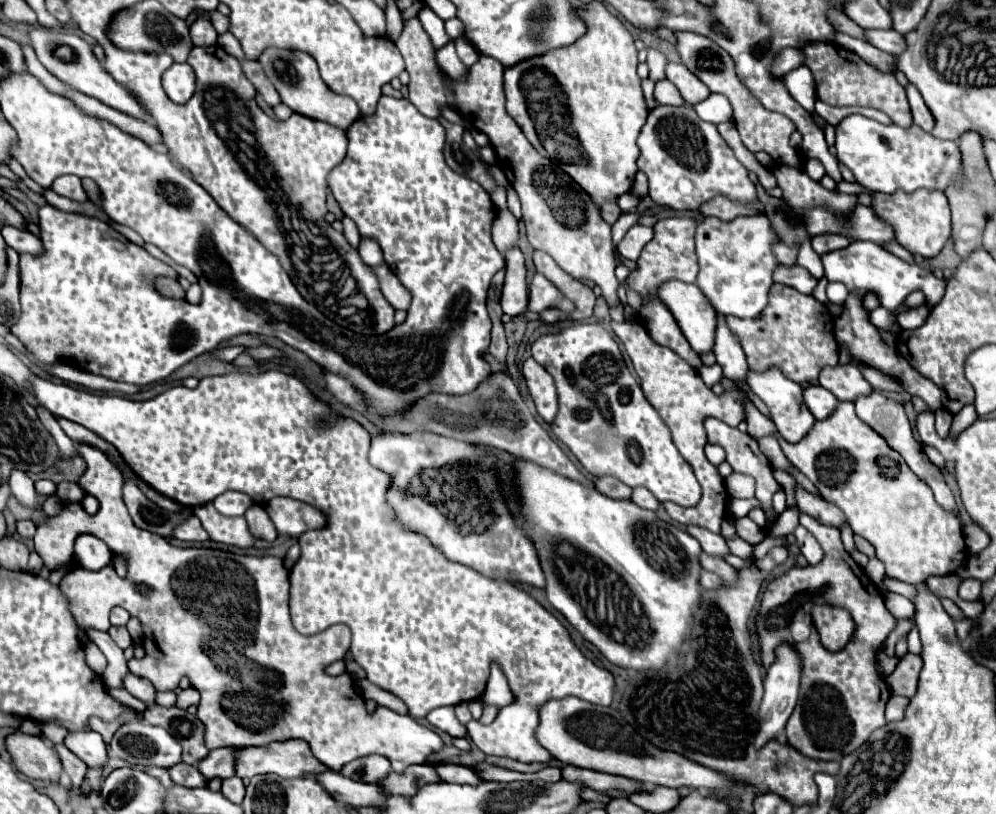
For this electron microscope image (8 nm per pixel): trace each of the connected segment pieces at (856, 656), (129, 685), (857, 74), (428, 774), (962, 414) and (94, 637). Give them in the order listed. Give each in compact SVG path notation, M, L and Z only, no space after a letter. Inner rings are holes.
M800 514L800 524L816 536L816 540L824 550L824 558L816 566L792 568L768 584L768 590L762 596L762 606L756 618L756 632L760 636L762 664L770 666L778 642L782 640L792 642L790 638L792 622L806 622L812 626L814 604L830 604L844 608L854 618L856 628L850 638L852 642L848 642L838 652L830 652L822 646L818 630L814 626L808 640L794 644L802 654L804 672L800 682L802 694L786 724L786 740L804 756L818 760L838 760L858 750L876 728L886 726L884 706L891 692L884 676L876 668L878 662L876 656L878 648L894 628L896 618L886 610L882 594L868 580L862 568L854 564L848 552L844 560L844 546L838 528L818 524L818 520L814 520L808 514Z
M130 674L126 678L126 690L138 698L140 702L144 702L148 708L156 704L156 688L146 680L146 678L138 678L134 674Z
M814 42L800 46L806 52L806 66L812 70L816 80L816 96L832 106L870 106L882 110L898 126L910 126L912 114L906 100L904 86L896 80L892 72L880 72L866 64L858 54L840 48L838 44Z
M420 764L420 766L410 766L406 772L396 774L390 772L386 780L380 784L386 784L386 792L390 794L402 794L402 796L414 796L422 786L426 784L436 784L442 782L436 768L432 764Z
M966 404L966 406L956 414L956 418L954 418L954 422L952 422L952 432L960 432L962 428L970 426L976 418L978 418L978 414L976 414L974 404Z
M90 630L88 638L104 652L104 656L108 658L108 666L102 674L104 682L108 688L122 688L124 686L124 678L130 674L128 670L128 660L124 658L124 650L118 648L114 644L114 640L110 640L108 632L98 632L98 630Z

